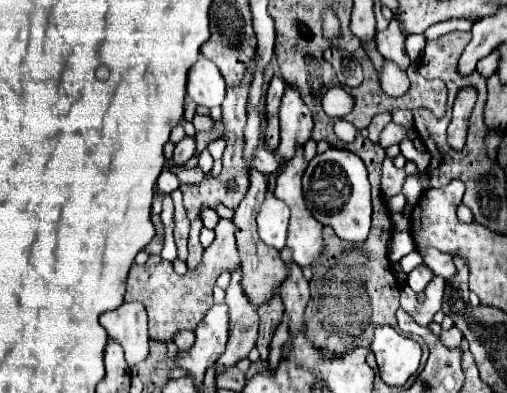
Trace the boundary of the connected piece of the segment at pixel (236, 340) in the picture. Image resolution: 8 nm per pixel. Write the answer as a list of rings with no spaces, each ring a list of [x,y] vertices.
[[[241,267],[231,271],[231,283],[227,287],[225,301],[229,305],[229,319],[231,319],[229,325],[231,327],[229,327],[227,349],[217,361],[219,363],[217,373],[221,373],[229,365],[235,365],[241,357],[247,357],[257,341],[257,327],[259,327],[257,307],[251,305],[249,297],[243,291]]]

